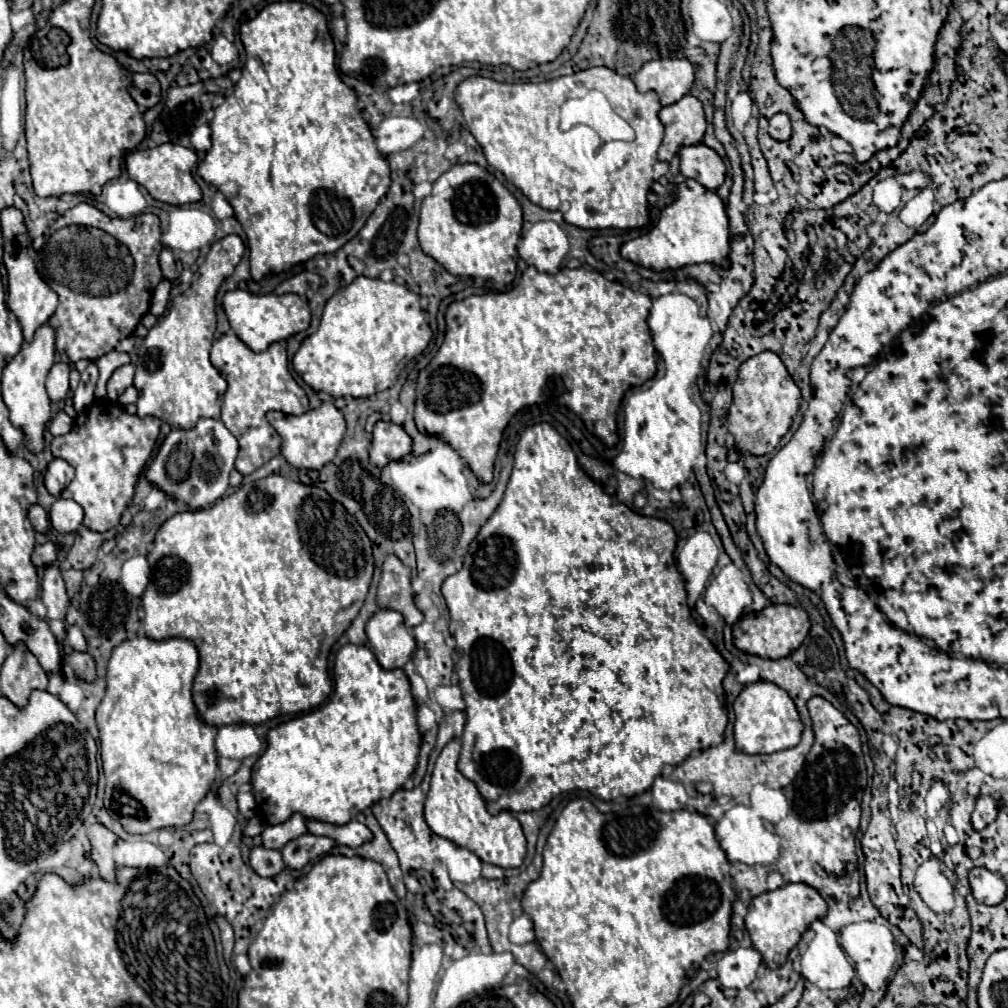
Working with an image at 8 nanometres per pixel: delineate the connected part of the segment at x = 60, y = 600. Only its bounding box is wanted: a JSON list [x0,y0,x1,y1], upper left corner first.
[40,564,70,620]

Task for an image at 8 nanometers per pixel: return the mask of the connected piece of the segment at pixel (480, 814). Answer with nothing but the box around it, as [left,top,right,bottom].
[424,740,526,868]

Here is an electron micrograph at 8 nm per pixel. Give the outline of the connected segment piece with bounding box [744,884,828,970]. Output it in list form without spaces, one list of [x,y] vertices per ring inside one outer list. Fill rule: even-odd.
[[[786,884],[772,892],[764,892],[752,898],[744,924],[752,938],[752,946],[760,950],[762,962],[774,970],[786,962],[788,952],[798,944],[800,936],[808,930],[808,926],[814,920],[820,920],[826,916],[826,910],[828,908],[824,898],[814,888],[806,884]]]

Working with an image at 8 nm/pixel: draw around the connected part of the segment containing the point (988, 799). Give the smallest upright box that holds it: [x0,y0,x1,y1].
[972,795,1000,830]

